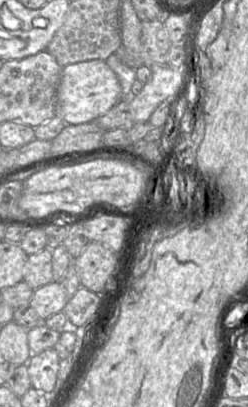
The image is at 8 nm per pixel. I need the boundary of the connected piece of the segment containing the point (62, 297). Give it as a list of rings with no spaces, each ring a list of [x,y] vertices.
[[[53,281],[34,290],[29,306],[41,319],[45,320],[49,316],[63,311],[70,298],[61,284]]]

